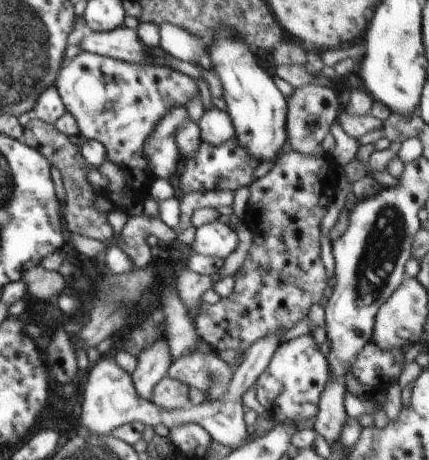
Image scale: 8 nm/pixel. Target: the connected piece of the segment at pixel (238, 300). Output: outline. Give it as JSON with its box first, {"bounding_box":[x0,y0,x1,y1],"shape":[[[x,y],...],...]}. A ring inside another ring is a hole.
{"bounding_box":[195,149,337,352],"shape":[[[288,149],[281,154],[265,176],[249,185],[250,200],[247,207],[255,211],[253,239],[245,263],[234,275],[233,292],[216,304],[202,303],[195,319],[196,333],[215,349],[239,349],[245,352],[253,342],[268,333],[283,333],[307,316],[313,304],[328,294],[329,286],[325,266],[321,260],[319,225],[325,217],[336,193],[337,174],[329,157],[306,156]]]}

